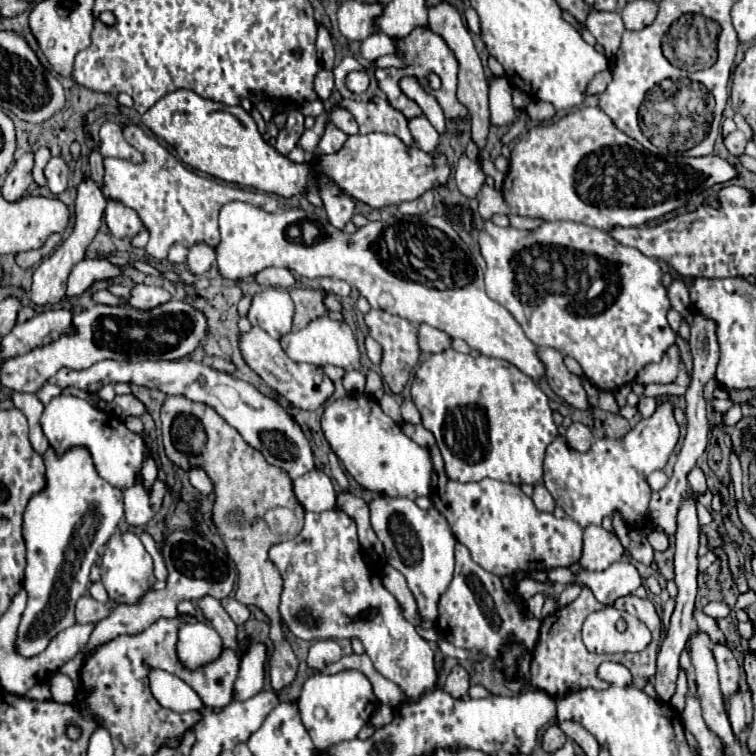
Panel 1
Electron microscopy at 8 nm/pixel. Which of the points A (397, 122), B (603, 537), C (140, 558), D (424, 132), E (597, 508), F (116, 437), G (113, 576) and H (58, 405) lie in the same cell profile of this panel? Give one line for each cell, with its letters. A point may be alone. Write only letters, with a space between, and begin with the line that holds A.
A
B
C G
D
E
F H

